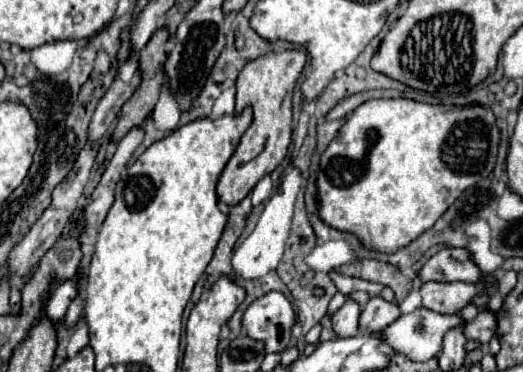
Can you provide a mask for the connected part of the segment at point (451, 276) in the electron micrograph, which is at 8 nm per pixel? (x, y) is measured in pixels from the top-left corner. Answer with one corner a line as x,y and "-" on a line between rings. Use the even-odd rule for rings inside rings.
443,249
437,255
433,255
421,269
419,269
419,279
423,283
427,281
465,281
465,283
477,283
477,279
483,279
483,273
479,267
471,261
467,255
465,261
457,261
453,257
453,249

